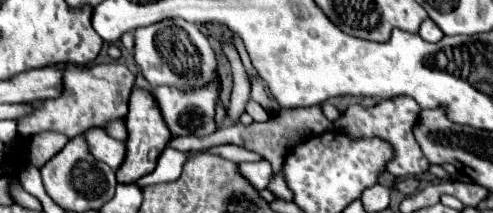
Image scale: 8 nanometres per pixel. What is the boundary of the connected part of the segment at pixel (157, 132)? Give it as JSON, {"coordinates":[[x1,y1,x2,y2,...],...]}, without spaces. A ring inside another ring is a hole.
{"coordinates":[[134,89,130,95,130,111,126,115,128,121,128,141,126,141,126,159,116,171,118,183,136,183,140,177,154,171,156,161,160,153,166,149,168,141,172,139,172,133,168,133,168,127,164,125,164,119,160,117,160,109,156,109,156,101,152,101,152,95,142,89]]}

